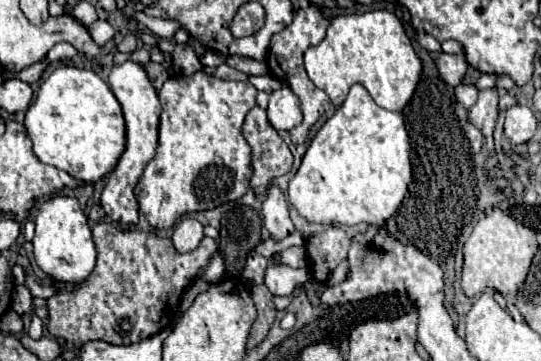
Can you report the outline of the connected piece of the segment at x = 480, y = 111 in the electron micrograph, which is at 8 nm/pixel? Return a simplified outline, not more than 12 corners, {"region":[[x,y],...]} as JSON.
{"region":[[497,90],[479,92],[467,118],[491,136],[499,116]]}

